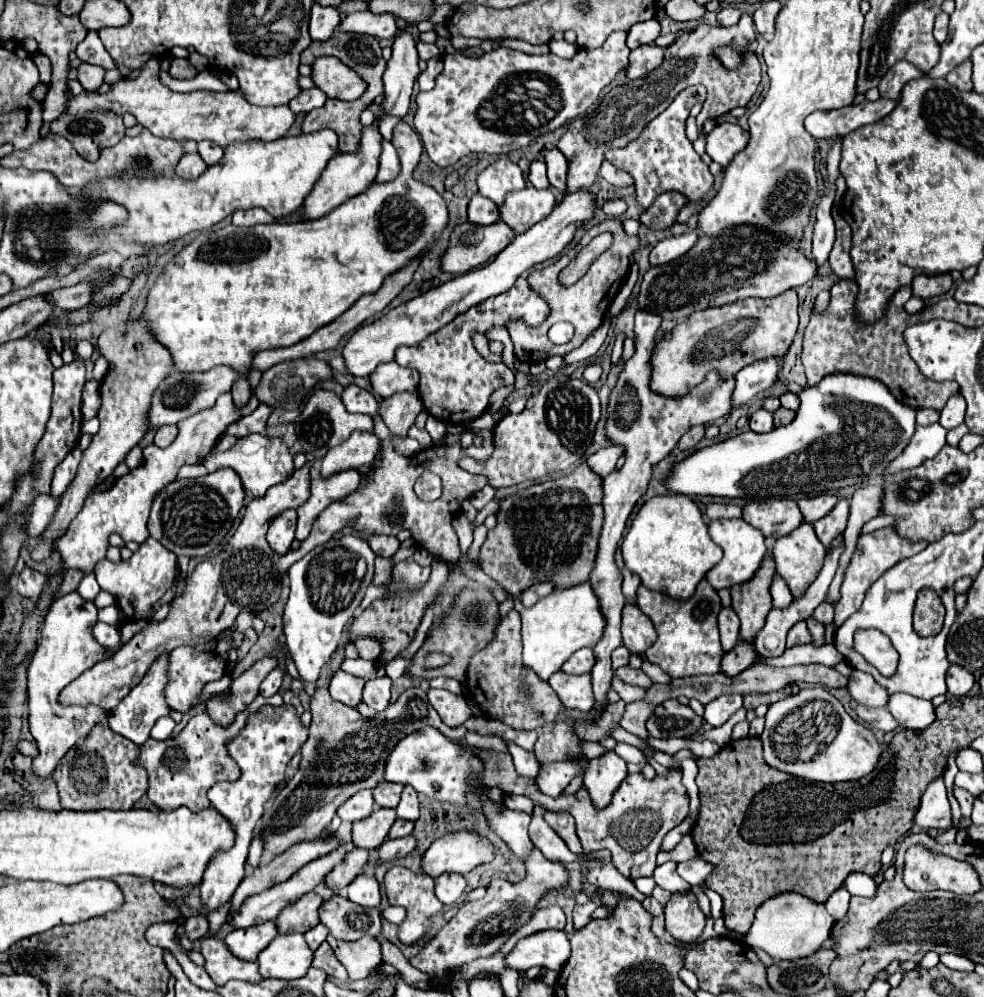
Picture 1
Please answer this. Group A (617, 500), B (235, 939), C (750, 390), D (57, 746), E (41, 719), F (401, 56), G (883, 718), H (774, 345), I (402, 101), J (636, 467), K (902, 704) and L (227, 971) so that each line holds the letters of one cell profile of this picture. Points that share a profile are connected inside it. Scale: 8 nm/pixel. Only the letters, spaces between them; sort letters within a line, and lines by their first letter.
A J
B
C
D E
F I
G
H
K
L

